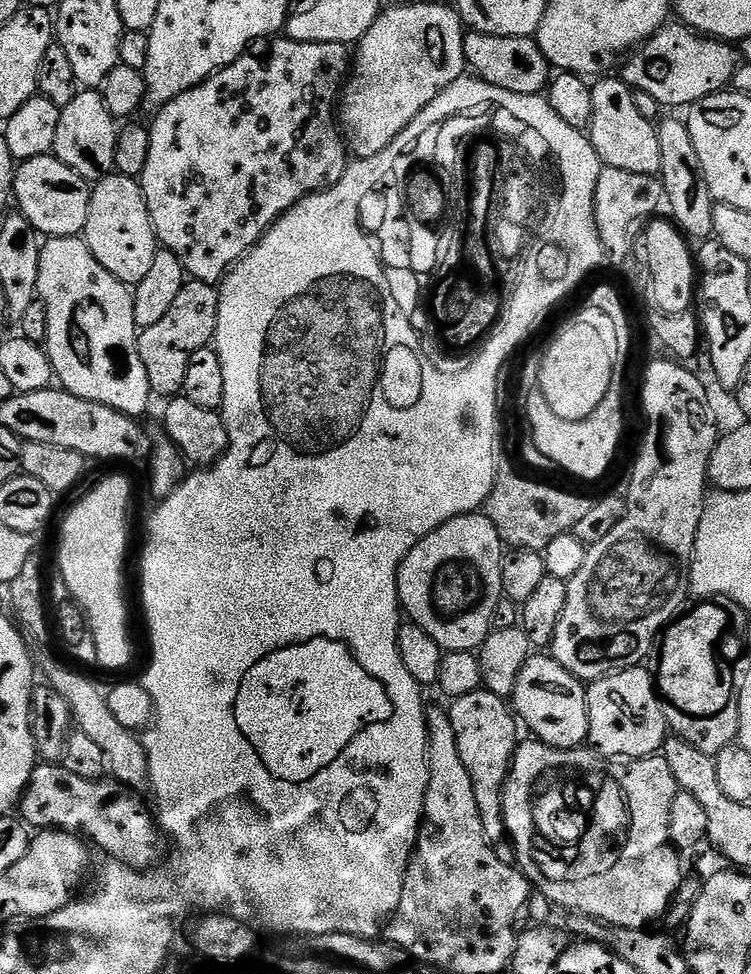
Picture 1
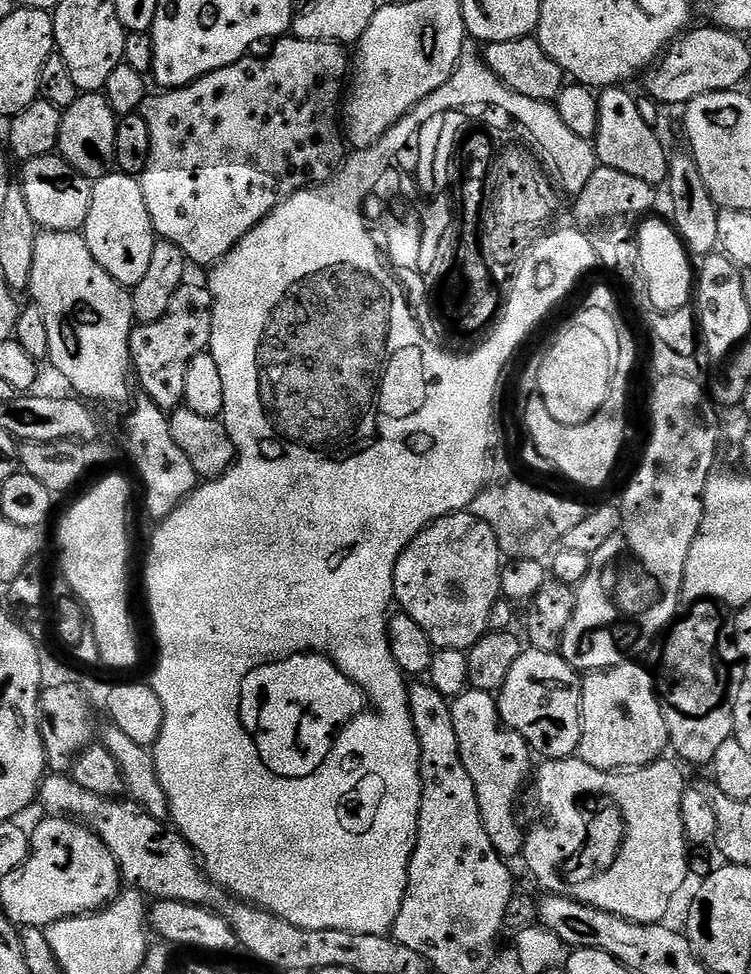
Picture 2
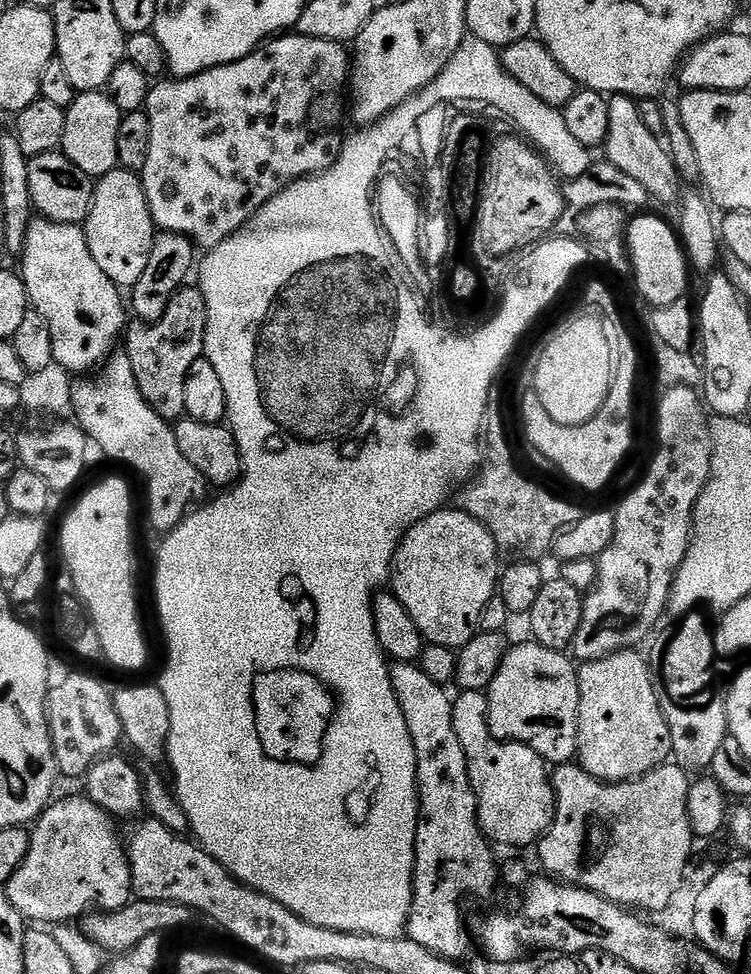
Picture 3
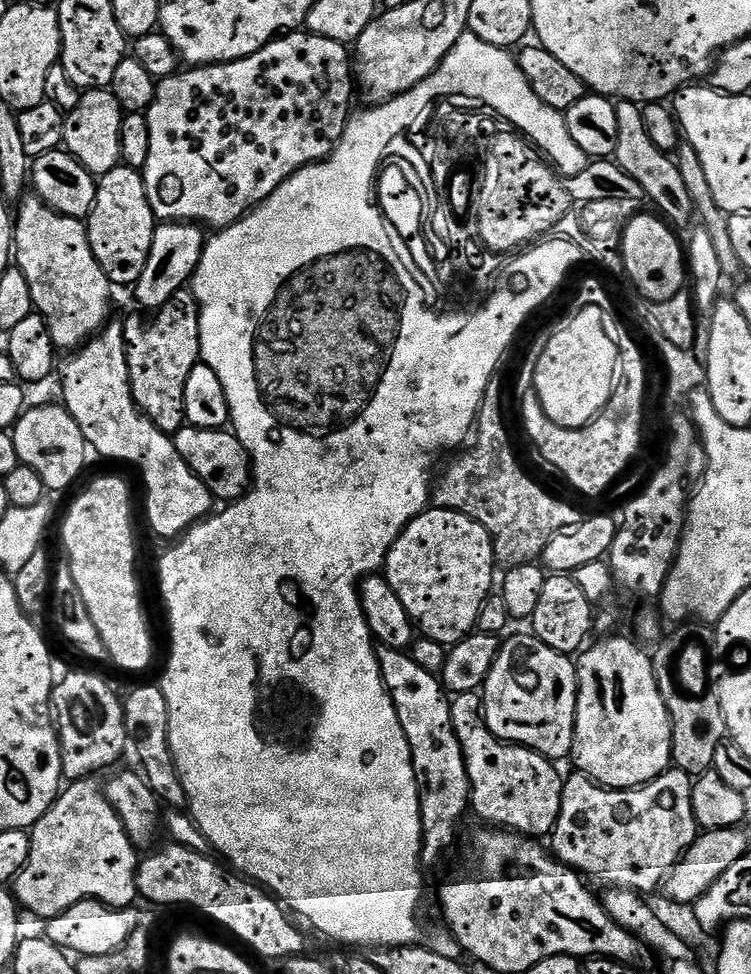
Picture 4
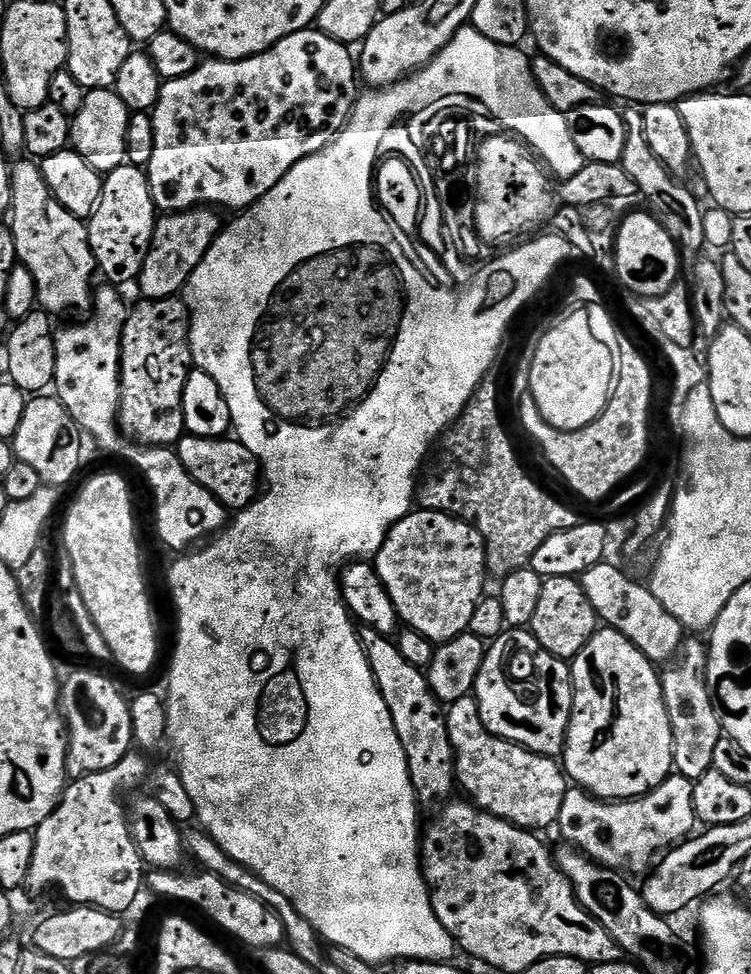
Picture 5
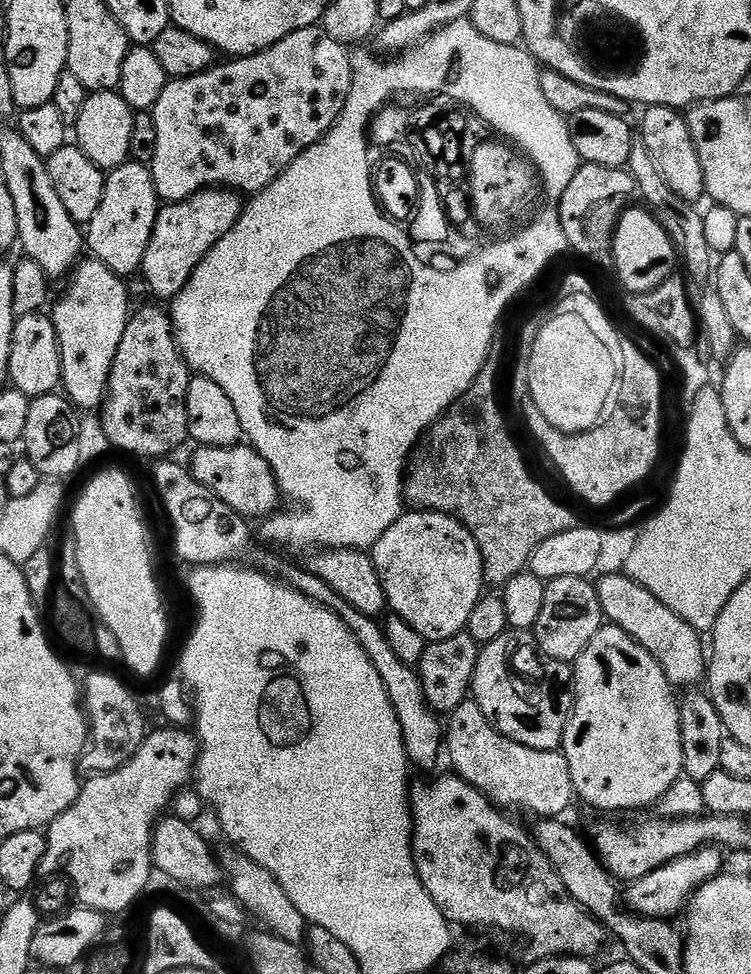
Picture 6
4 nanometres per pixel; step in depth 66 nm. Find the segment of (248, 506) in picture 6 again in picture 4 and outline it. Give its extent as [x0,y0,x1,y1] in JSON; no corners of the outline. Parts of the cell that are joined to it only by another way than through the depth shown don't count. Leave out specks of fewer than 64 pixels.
[175,426,252,502]

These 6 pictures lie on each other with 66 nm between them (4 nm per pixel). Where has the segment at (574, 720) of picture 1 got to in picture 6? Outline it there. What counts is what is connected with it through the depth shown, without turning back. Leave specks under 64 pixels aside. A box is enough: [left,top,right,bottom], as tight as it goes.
[470,630,574,752]

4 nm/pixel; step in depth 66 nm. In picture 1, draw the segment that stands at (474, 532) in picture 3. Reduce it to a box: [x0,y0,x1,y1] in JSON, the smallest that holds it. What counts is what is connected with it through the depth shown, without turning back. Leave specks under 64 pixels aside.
[396,512,506,652]

